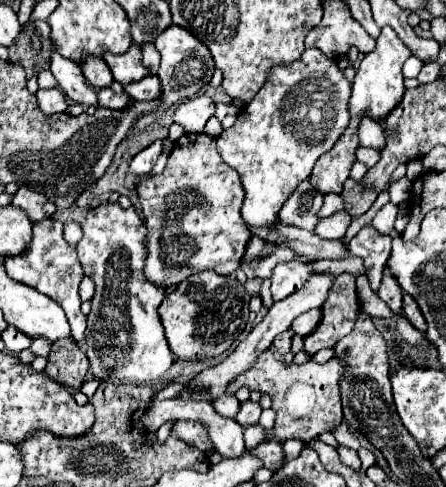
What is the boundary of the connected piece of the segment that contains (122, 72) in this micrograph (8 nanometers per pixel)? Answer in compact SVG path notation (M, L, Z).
M132 44L130 50L124 52L122 56L106 54L104 60L106 60L106 64L110 66L110 70L114 74L114 80L120 82L122 86L150 76L150 68L146 68L142 64L142 52L140 52L140 46L136 46L136 44Z

